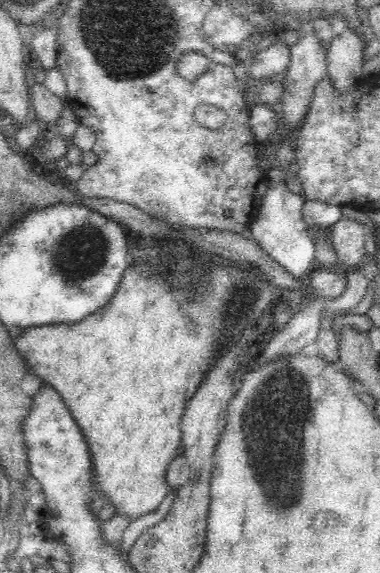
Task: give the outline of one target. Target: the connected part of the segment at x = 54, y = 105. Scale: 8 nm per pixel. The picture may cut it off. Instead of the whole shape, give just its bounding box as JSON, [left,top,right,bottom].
[29,83,64,132]

